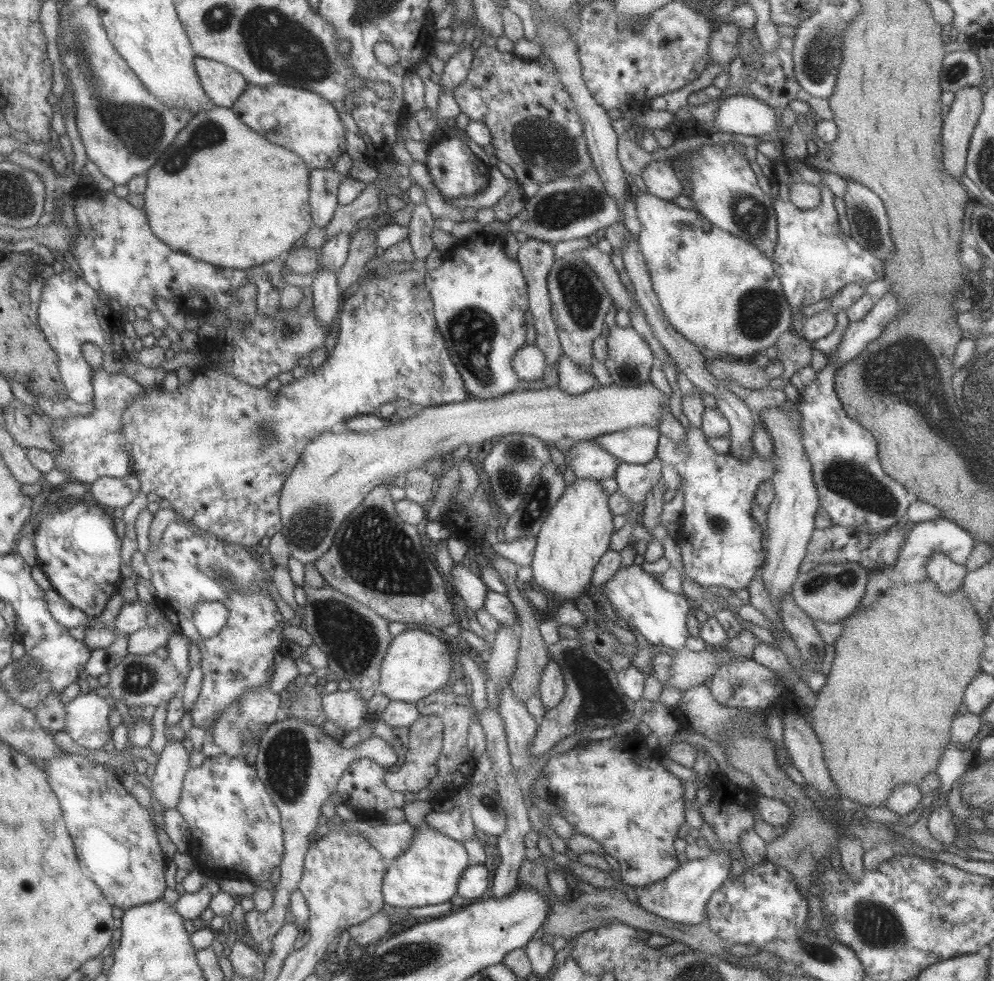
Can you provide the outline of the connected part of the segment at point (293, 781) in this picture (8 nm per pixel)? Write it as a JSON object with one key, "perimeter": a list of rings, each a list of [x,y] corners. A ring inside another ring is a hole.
{"perimeter":[[[288,718],[267,727],[261,734],[256,753],[256,776],[280,812],[284,842],[284,854],[278,866],[279,881],[274,884],[271,908],[263,912],[263,916],[259,916],[259,911],[255,909],[244,914],[247,932],[258,946],[259,954],[265,958],[271,950],[273,937],[286,923],[285,910],[290,906],[291,893],[297,890],[302,875],[304,857],[310,846],[308,836],[317,826],[317,818],[321,814],[319,807],[328,803],[346,766],[361,757],[388,769],[394,769],[400,761],[393,748],[379,738],[372,737],[353,748],[345,749],[339,742],[329,739],[321,728]]]}

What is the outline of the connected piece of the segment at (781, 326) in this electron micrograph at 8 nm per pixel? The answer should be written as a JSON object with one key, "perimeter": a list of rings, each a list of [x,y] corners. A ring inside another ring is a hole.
{"perimeter":[[[634,188],[630,189],[629,197],[636,206],[640,224],[636,236],[638,250],[647,263],[657,303],[669,325],[685,340],[696,348],[702,346],[721,352],[722,355],[735,356],[738,361],[745,361],[774,346],[776,340],[791,329],[792,317],[797,311],[785,301],[781,283],[773,271],[773,263],[763,252],[757,251],[757,246],[713,226],[694,208],[677,207],[669,200],[661,200],[650,192],[638,192]]]}

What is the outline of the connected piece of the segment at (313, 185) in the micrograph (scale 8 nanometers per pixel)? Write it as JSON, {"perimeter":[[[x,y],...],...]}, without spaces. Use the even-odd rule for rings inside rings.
{"perimeter":[[[310,169],[308,205],[312,224],[324,227],[337,208],[337,185],[343,176],[331,169]]]}

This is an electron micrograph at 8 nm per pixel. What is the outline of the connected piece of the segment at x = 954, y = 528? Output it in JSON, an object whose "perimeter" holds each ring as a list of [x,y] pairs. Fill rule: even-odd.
{"perimeter":[[[946,519],[929,520],[910,525],[905,540],[902,540],[894,563],[891,566],[883,565],[881,568],[869,572],[870,577],[866,582],[864,595],[858,606],[870,606],[876,602],[880,592],[885,592],[890,586],[902,582],[921,582],[928,578],[926,564],[929,557],[936,552],[946,554],[955,564],[963,566],[975,542],[966,530]]]}

